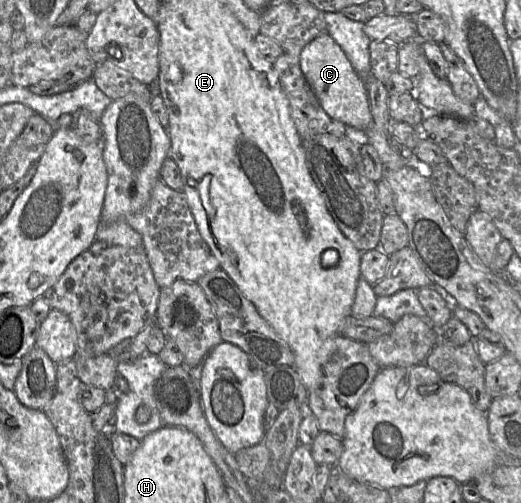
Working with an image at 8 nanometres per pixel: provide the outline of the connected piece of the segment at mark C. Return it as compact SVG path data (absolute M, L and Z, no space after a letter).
M323 33L308 43L300 54L300 68L321 107L332 119L366 132L385 170L396 170L407 164L415 164L412 151L403 148L398 154L388 144L387 137L373 124L370 103L364 81L357 75L340 46Z

